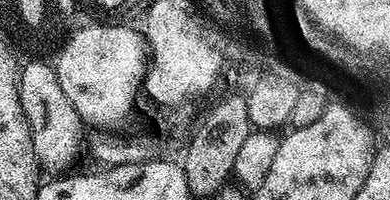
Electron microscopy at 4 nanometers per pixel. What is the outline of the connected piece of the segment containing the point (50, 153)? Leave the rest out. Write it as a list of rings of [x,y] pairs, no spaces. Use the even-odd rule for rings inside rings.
[[[50,61],[27,62],[24,66],[22,63],[18,67],[17,73],[19,76],[19,103],[21,104],[21,112],[29,124],[29,140],[33,140],[33,152],[37,156],[40,167],[44,171],[66,171],[68,169],[67,161],[78,152],[79,145],[83,142],[85,123],[79,117],[77,108],[73,108],[73,104],[69,104],[69,96],[65,96],[65,92],[61,92],[61,84],[57,80],[54,65]]]

